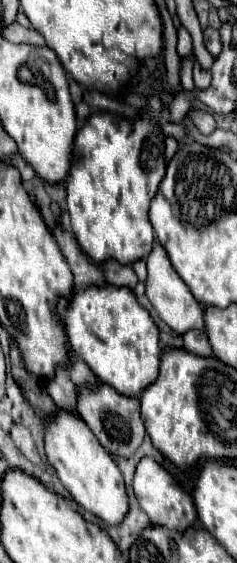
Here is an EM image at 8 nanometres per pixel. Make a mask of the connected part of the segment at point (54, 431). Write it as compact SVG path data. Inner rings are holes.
M59 410L45 424L45 452L49 464L55 468L63 486L71 492L77 504L111 526L123 522L125 514L129 512L129 496L125 490L123 474L79 416L69 416L69 412Z

